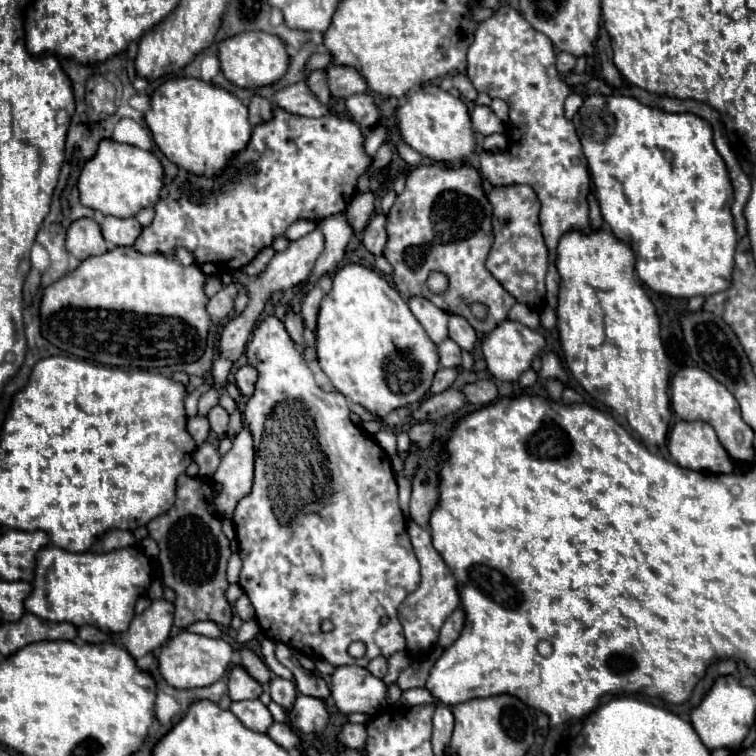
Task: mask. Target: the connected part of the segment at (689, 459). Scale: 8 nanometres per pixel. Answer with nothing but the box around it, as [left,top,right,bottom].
[668,420,734,474]

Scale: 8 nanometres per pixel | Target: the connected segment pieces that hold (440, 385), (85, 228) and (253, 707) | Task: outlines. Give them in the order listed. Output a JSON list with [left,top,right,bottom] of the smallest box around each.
[[430,368,456,394],[66,218,108,260],[230,700,272,734]]

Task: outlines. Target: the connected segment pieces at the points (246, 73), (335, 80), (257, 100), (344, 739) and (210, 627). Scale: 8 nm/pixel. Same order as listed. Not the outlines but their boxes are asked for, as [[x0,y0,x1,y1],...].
[[218,32,290,88],[328,66,368,98],[250,96,272,126],[338,724,368,750],[190,622,220,638]]

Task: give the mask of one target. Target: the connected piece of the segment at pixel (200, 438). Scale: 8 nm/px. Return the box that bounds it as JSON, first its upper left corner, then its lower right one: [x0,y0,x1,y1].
[188,416,210,444]

